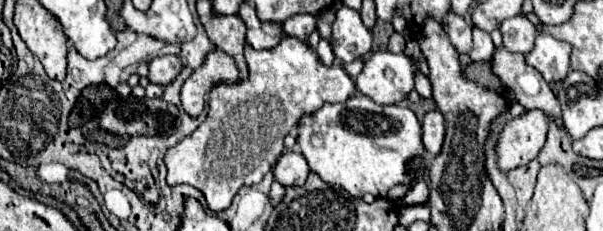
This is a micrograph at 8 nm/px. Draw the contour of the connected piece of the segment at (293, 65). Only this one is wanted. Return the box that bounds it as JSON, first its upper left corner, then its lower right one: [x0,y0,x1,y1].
[165,36,355,212]

